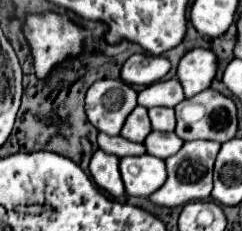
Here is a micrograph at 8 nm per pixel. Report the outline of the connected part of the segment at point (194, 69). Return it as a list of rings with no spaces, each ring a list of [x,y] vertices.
[[[190,49],[182,55],[176,71],[184,95],[192,97],[210,87],[216,75],[216,55],[210,49]]]

